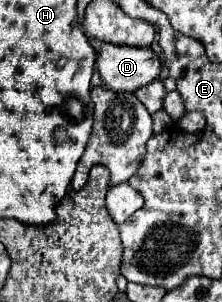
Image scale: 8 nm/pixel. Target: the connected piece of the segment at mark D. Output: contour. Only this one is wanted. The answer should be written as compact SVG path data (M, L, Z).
M105 43L97 55L103 85L113 91L135 91L153 83L161 73L161 59L151 47L121 47Z

